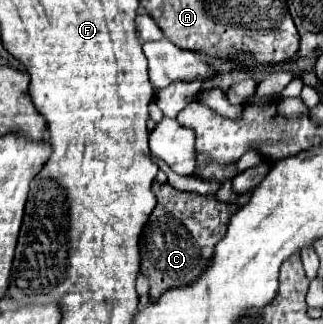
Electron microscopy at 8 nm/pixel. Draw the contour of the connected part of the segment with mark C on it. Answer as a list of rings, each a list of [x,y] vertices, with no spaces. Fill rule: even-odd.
[[[158,182],[152,184],[152,192],[158,204],[140,236],[140,274],[150,280],[150,296],[156,300],[164,290],[188,284],[206,268],[214,254],[214,244],[226,234],[228,218],[236,206],[192,192],[178,192],[170,184]]]

